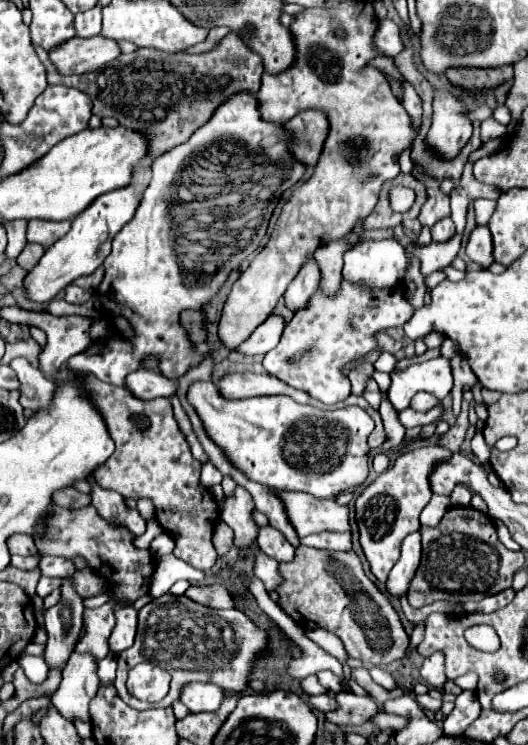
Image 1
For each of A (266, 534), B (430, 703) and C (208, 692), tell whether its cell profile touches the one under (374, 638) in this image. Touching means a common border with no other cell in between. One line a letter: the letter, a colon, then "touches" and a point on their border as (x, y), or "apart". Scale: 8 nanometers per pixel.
A: touches (290, 560)
B: apart
C: apart

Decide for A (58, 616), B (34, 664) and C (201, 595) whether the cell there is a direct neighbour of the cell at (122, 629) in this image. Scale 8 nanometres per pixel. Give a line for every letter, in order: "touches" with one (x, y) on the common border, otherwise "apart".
A: apart
B: apart
C: apart

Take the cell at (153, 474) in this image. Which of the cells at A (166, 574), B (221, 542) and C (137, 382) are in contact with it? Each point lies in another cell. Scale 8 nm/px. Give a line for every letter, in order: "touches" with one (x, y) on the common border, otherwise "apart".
A: touches (187, 563)
B: touches (212, 540)
C: touches (145, 399)

